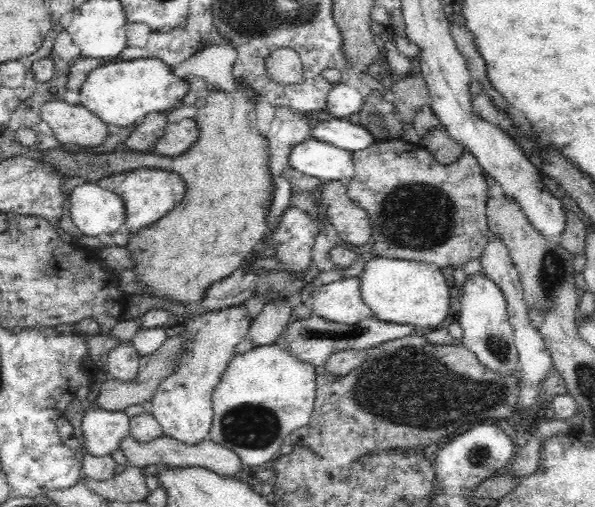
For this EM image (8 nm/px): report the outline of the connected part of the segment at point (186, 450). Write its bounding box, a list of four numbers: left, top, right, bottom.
[120,435,242,477]

